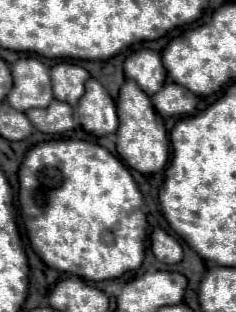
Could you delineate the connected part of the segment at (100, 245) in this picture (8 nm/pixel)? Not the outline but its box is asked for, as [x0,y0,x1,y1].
[18,140,148,282]

